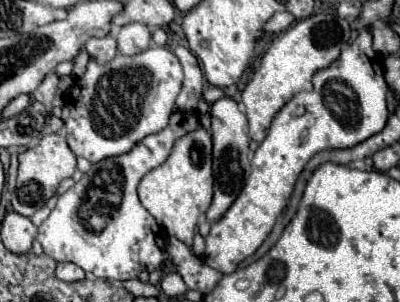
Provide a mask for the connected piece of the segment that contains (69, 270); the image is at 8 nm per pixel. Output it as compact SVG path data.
M57 263L57 277L61 281L81 281L85 279L85 271L75 263Z

